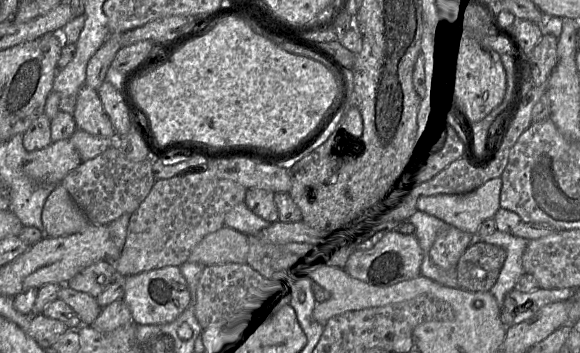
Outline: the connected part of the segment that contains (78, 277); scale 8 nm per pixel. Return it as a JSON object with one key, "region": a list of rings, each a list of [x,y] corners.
{"region":[[[100,260],[82,269],[66,285],[96,298],[115,279],[114,264],[108,260]]]}

